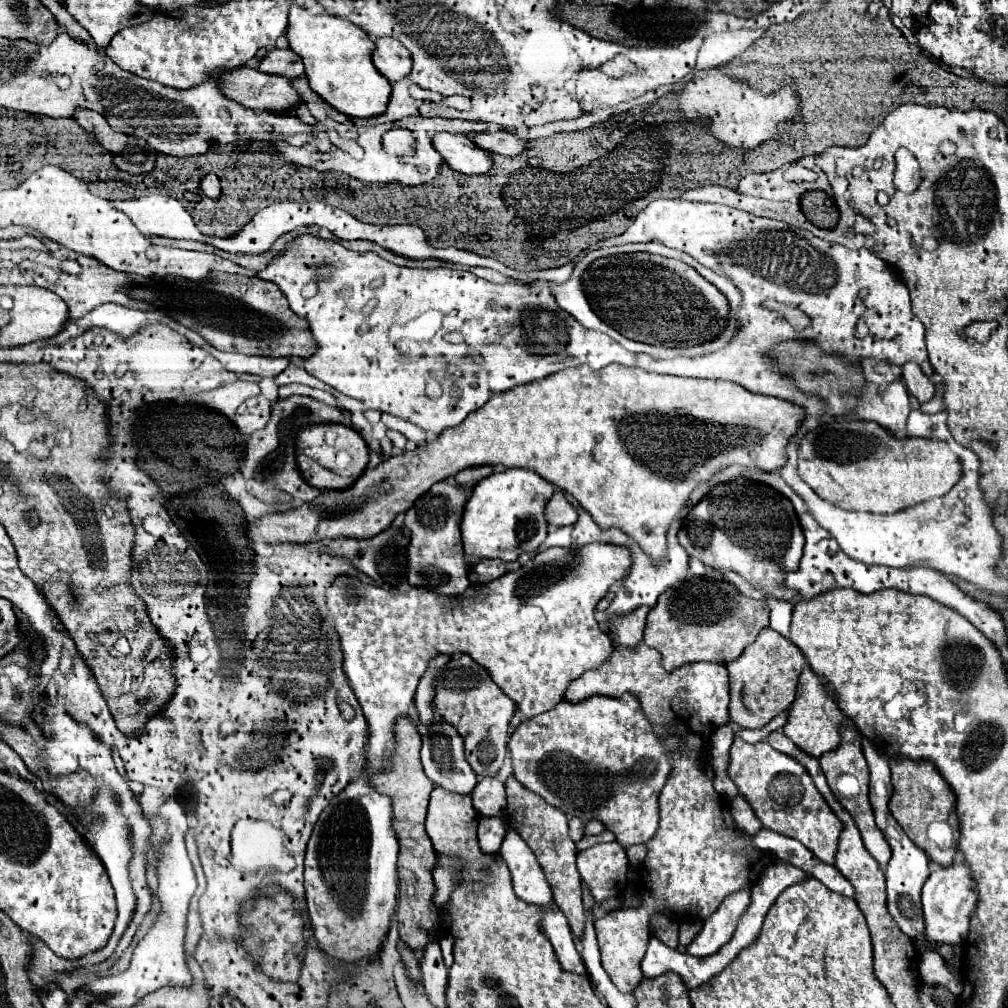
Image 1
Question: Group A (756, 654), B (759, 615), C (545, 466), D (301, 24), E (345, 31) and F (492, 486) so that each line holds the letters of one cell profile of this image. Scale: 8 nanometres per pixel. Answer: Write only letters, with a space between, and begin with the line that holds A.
A
B
C
D E
F

